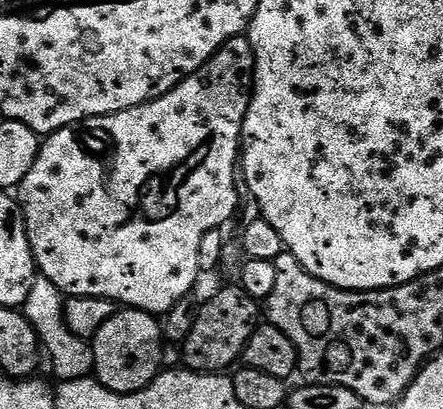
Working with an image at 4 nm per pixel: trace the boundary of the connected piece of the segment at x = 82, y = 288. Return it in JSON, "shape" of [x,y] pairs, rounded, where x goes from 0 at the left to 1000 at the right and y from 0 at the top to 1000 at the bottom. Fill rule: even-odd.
{"shape":[[[558,83],[528,90],[456,159],[429,188],[420,188],[400,213],[384,218],[366,237],[336,252],[312,257],[302,267],[284,267],[275,276],[233,281],[210,291],[187,291],[156,311],[142,311],[106,333],[93,347],[86,394],[77,394],[77,413],[59,423],[59,443],[41,460],[41,494],[54,518],[54,548],[63,562],[63,587],[72,626],[81,641],[81,660],[97,680],[108,682],[147,726],[221,726],[246,731],[251,741],[280,756],[330,760],[354,775],[377,773],[406,738],[422,733],[433,719],[433,699],[442,680],[456,672],[451,660],[451,611],[456,579],[465,570],[503,557],[506,543],[533,516],[533,504],[546,496],[546,484],[533,467],[537,435],[537,391],[546,379],[546,342],[542,328],[551,313],[551,289],[569,244],[569,183],[578,176],[573,120],[564,110]]]}

